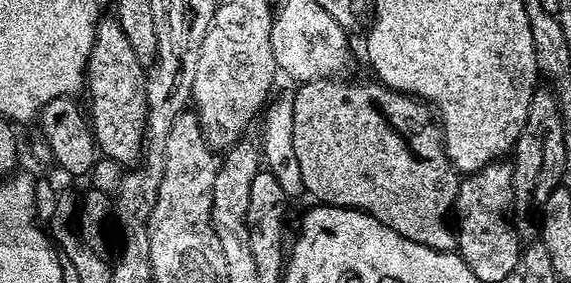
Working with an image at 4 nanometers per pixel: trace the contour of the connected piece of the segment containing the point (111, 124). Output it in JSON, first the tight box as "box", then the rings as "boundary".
{"box":[84,16,146,164],"boundary":[[[105,16],[97,23],[95,44],[91,48],[89,66],[85,70],[84,93],[89,93],[87,117],[97,139],[97,149],[102,155],[117,162],[133,164],[140,159],[145,144],[145,99],[146,67],[135,56],[135,48],[123,36],[116,17]]]}

